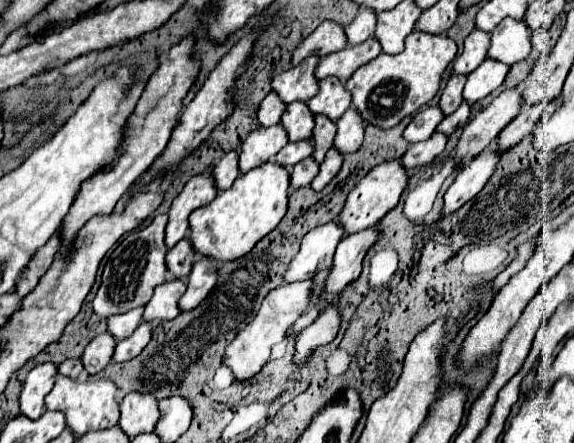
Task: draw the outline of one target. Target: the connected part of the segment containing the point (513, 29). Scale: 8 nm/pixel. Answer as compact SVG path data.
M506 18L490 34L488 58L508 66L524 60L532 50L530 34L532 32L524 22L514 22L512 18Z

